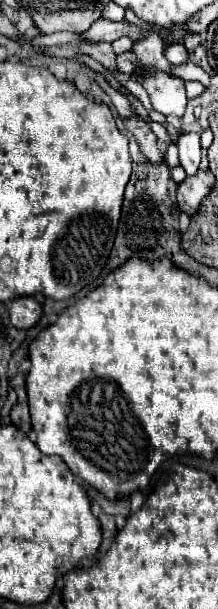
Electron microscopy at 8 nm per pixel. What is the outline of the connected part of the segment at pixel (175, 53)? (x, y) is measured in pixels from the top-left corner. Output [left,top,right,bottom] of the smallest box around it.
[164,43,189,65]

